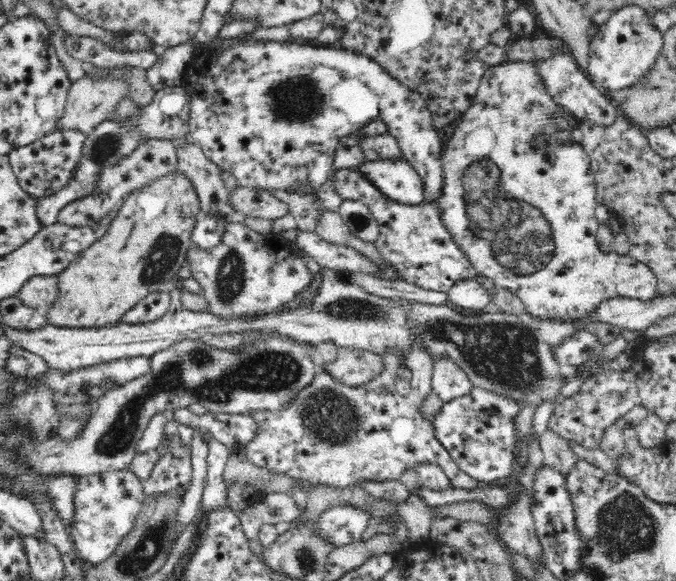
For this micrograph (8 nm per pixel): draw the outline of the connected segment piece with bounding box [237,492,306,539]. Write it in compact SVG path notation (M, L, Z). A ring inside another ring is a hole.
M276 492L260 498L256 504L246 508L237 516L246 538L258 538L258 532L265 524L277 522L294 523L303 517L306 510L300 509L290 493Z

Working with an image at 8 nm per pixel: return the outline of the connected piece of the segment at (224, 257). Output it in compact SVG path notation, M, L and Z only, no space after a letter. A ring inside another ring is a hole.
M229 222L222 241L215 248L204 250L192 245L187 254L191 278L200 285L207 306L200 312L220 319L251 319L282 312L294 303L297 295L308 288L314 274L295 254L282 250L276 240L257 234L244 223Z

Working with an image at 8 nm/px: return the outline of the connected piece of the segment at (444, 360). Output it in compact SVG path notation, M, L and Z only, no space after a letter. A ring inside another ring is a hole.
M436 357L431 378L431 390L444 402L467 395L473 384L468 375L450 357Z

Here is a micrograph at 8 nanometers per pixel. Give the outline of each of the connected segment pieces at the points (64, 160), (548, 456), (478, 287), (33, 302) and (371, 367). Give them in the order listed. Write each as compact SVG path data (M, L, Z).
M56 128L28 146L13 147L8 154L9 161L20 186L28 194L38 198L47 197L64 188L68 184L68 178L72 176L78 160L80 160L85 138L86 134L78 130Z
M549 427L536 439L543 452L544 463L556 469L561 475L568 475L578 460L570 442Z
M476 278L457 281L448 289L447 296L450 303L463 313L487 308L492 303L488 291Z
M34 276L19 290L19 300L29 308L47 312L59 296L57 276Z
M345 346L337 348L337 357L330 364L323 364L319 367L319 371L329 374L333 380L338 381L346 386L360 386L376 377L380 372L386 369L384 357L375 352L359 349L350 350Z

